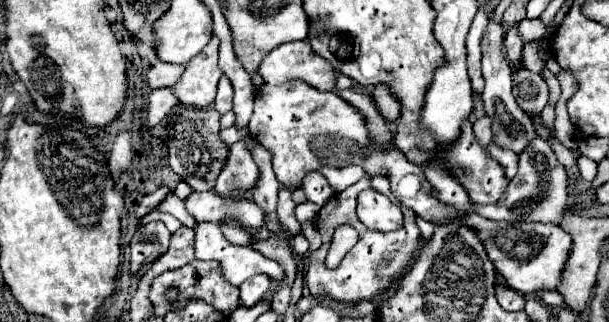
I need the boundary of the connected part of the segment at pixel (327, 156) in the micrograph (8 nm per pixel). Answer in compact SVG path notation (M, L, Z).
M289 80L287 84L281 84L281 86L263 84L261 90L255 96L255 110L253 110L253 116L251 116L251 122L249 122L249 132L259 144L263 144L271 152L273 170L277 174L277 180L289 190L301 186L303 176L311 170L321 172L335 192L345 190L347 186L357 182L365 172L367 174L385 174L391 182L393 196L403 206L409 206L423 220L429 220L429 222L455 220L455 210L451 206L445 206L445 204L435 200L435 196L431 192L431 186L425 180L425 174L423 174L421 166L411 164L393 144L387 146L385 150L373 148L373 144L369 142L369 134L367 134L367 128L365 128L363 114L359 114L351 104L347 104L335 92L319 92L317 88L311 88L309 84L303 84L301 80Z

